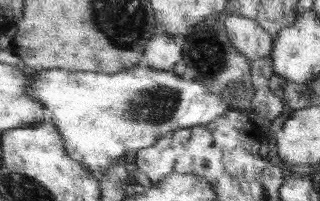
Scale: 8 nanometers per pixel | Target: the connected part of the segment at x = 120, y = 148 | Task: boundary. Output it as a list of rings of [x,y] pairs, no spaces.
[[[143,62],[117,73],[73,72],[55,68],[32,71],[32,74],[33,78],[26,88],[28,94],[50,113],[50,121],[57,130],[61,130],[61,138],[65,138],[64,149],[69,150],[77,162],[87,166],[97,179],[101,179],[102,174],[121,156],[153,146],[166,133],[215,120],[229,110],[228,100],[234,95],[234,88],[226,88],[222,94],[213,94],[200,80],[181,78],[171,74],[171,71],[153,69]]]

